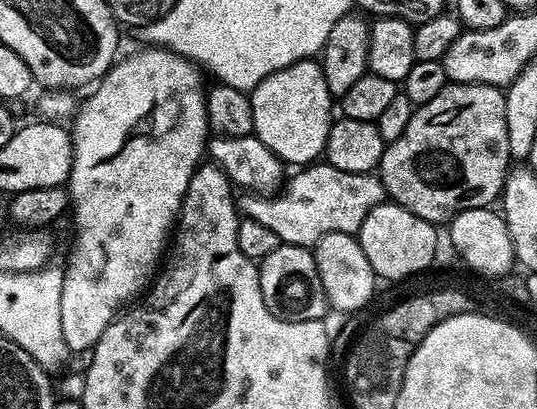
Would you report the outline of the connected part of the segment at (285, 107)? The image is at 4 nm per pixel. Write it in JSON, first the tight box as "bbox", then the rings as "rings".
{"bbox":[249,59,333,165],"rings":[[[302,59],[265,77],[249,93],[254,134],[284,164],[310,165],[326,152],[333,122],[329,85],[325,85],[322,62]]]}

